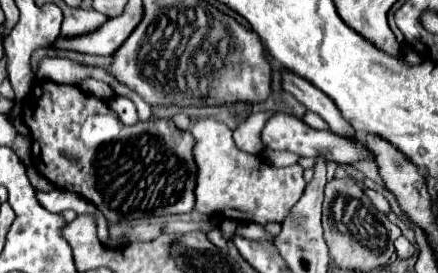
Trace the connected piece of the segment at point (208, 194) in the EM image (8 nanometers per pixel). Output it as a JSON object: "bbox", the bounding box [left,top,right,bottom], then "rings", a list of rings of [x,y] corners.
{"bbox":[191,118,307,224],"rings":[[[199,118],[191,134],[195,136],[195,162],[197,162],[197,188],[195,210],[201,214],[221,214],[237,222],[281,224],[297,200],[303,196],[307,182],[303,180],[303,168],[275,168],[261,162],[257,156],[241,152],[231,140],[231,130],[213,118]]]}

